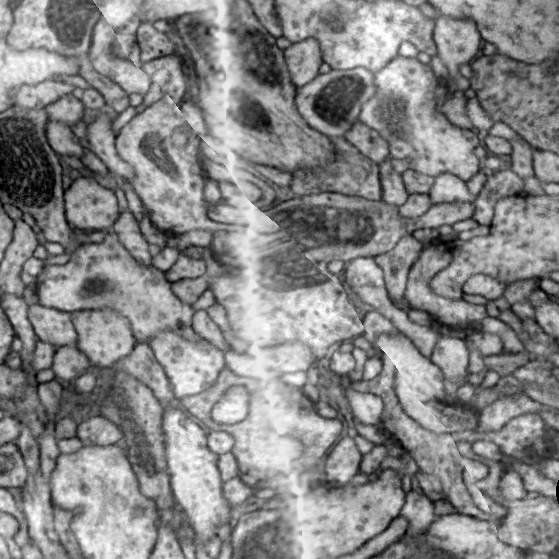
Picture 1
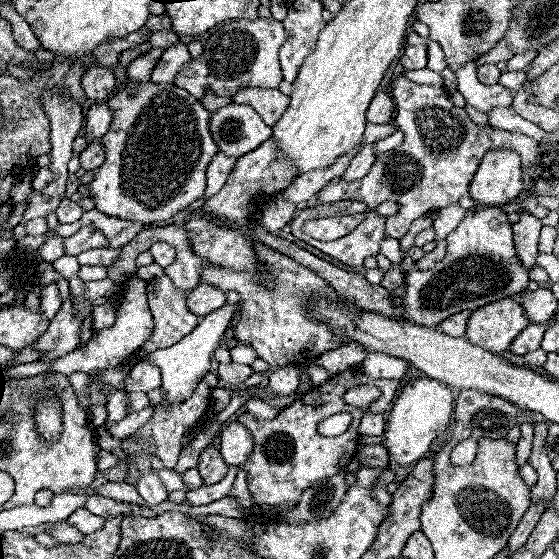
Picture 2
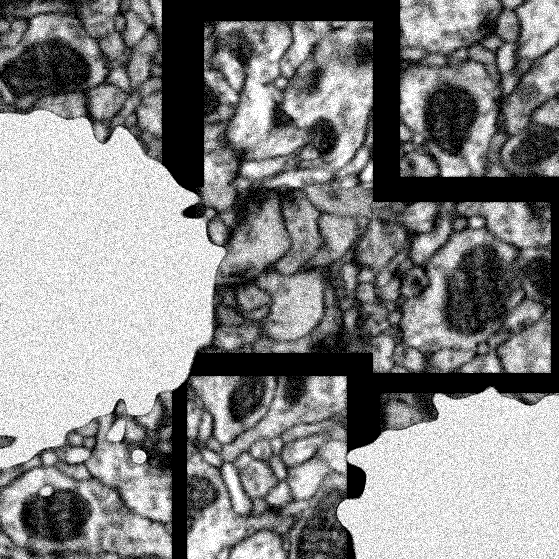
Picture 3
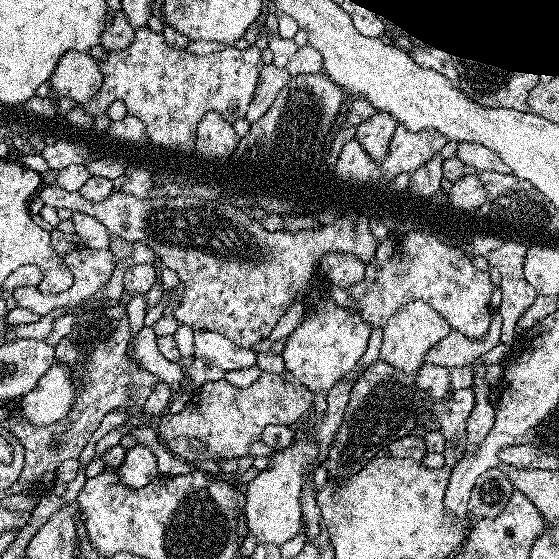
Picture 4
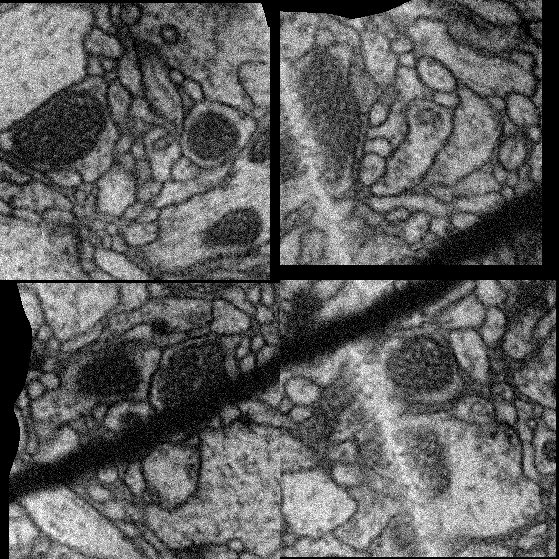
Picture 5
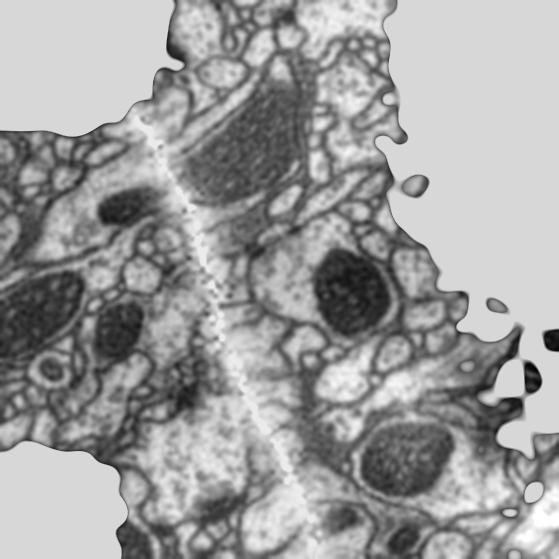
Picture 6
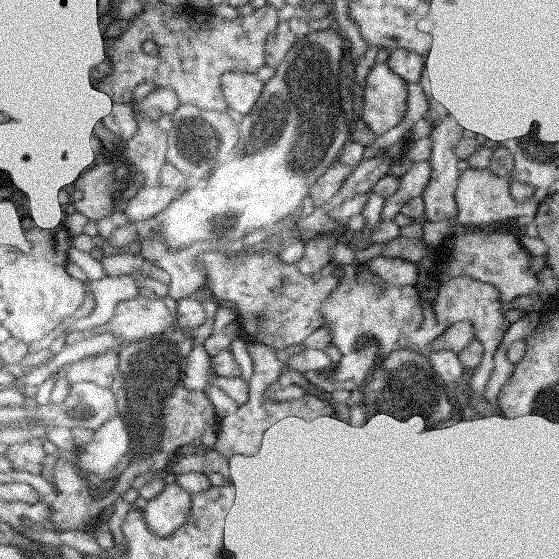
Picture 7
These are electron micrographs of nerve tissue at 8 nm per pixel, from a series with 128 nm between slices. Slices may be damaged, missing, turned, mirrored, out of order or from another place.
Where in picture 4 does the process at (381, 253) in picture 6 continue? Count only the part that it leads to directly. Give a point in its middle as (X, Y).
(344, 271)

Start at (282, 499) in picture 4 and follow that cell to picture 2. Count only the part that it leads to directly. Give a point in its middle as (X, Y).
(421, 411)

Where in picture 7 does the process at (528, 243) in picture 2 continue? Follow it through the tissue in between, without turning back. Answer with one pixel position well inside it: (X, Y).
(540, 148)

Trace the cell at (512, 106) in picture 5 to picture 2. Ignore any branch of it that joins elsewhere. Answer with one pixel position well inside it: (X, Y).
(488, 74)

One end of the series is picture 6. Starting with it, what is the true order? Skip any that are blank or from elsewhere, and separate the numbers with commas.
6, 5, 7, 4, 1, 3, 2

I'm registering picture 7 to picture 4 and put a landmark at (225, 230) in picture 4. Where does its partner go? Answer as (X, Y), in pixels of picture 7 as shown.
(262, 262)

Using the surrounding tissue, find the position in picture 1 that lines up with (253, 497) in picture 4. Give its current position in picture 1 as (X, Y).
(235, 509)

